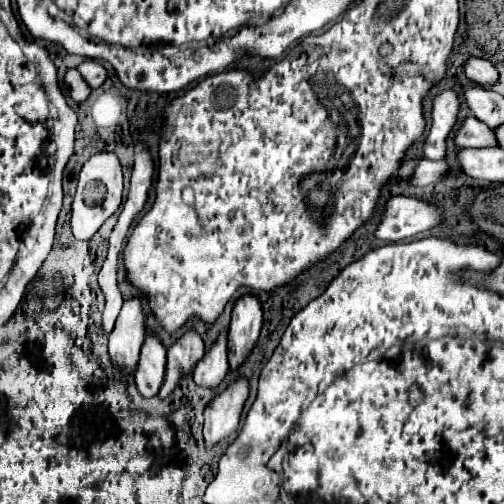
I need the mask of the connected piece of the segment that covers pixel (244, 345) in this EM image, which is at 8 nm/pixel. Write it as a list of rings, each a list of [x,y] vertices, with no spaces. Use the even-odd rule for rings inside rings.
[[[242,296],[232,310],[228,328],[228,362],[230,370],[238,370],[258,342],[262,328],[262,308],[258,298]]]

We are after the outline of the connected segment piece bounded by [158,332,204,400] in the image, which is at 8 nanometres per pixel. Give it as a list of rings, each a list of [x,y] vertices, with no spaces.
[[[188,332],[184,334],[170,350],[168,350],[168,364],[166,364],[166,376],[164,376],[164,384],[160,390],[160,398],[166,400],[174,388],[178,386],[178,382],[190,374],[194,370],[194,366],[202,360],[204,356],[204,342],[198,334]]]

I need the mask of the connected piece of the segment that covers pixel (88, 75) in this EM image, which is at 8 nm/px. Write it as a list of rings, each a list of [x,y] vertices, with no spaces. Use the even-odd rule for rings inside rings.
[[[84,60],[80,66],[78,66],[78,72],[82,74],[82,78],[88,82],[90,88],[98,88],[104,84],[106,80],[106,68],[96,62],[96,60]]]

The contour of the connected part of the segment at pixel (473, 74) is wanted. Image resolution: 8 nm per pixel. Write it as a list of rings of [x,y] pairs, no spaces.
[[[470,58],[466,62],[466,76],[470,82],[478,84],[478,86],[492,86],[498,82],[498,70],[488,62],[488,60],[480,60],[480,58]]]

